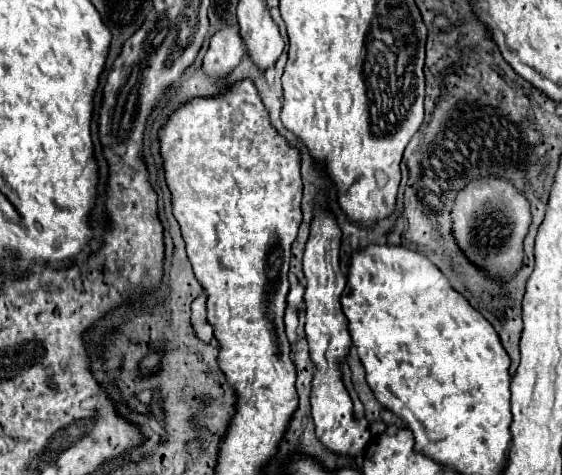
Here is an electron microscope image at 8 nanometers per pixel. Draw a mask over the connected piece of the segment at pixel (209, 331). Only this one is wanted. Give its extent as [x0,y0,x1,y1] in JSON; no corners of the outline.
[192,293,214,343]

